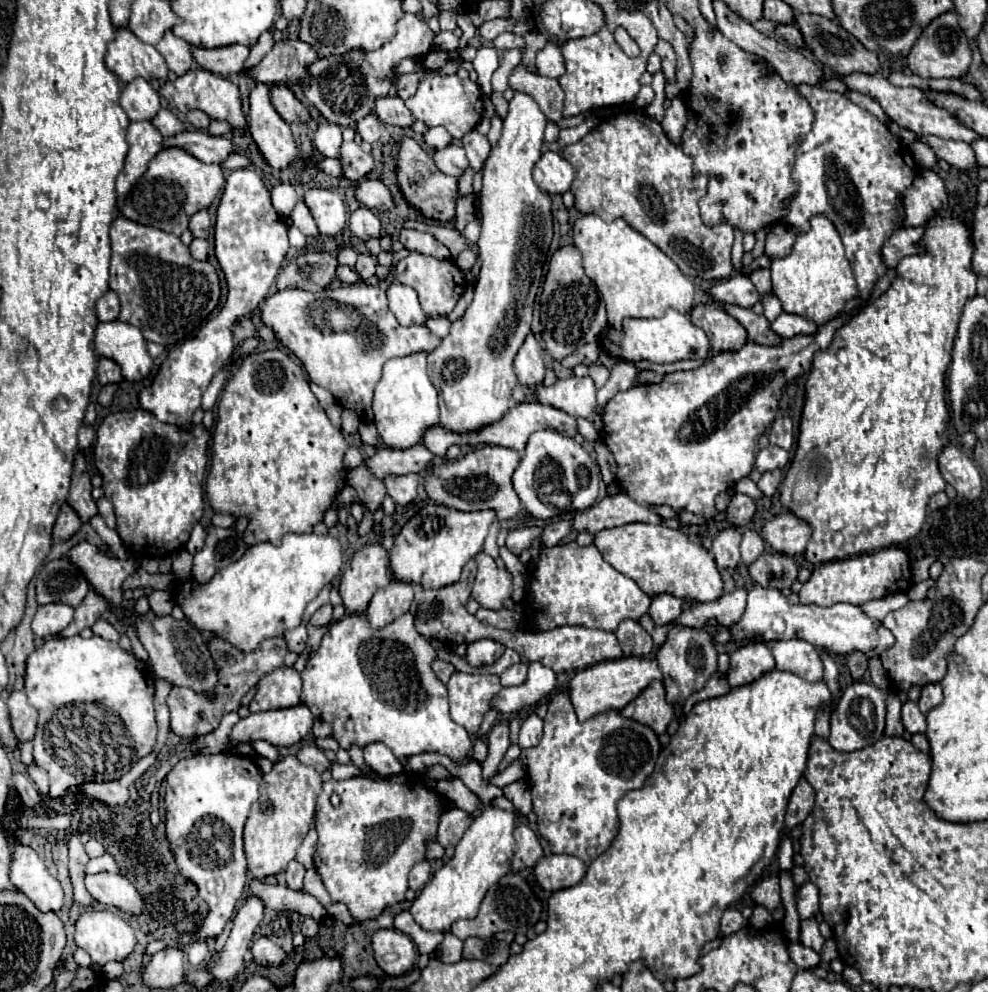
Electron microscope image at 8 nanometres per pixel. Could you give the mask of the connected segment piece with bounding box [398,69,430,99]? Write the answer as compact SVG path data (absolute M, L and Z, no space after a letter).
M420 69L420 71L416 71L416 73L402 75L402 77L398 79L398 93L400 93L400 97L402 97L402 99L412 97L412 95L416 93L416 89L418 89L418 85L420 85L420 81L422 81L422 77L424 77L426 73L430 73L430 69Z

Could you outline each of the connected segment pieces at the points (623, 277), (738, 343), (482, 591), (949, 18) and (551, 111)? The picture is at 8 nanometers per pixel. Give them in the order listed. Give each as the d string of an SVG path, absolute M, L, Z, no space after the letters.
M582 215L574 223L574 247L582 253L584 271L606 303L610 327L622 329L622 321L628 317L662 317L666 309L690 313L694 303L692 279L624 219L606 223L598 215Z
M704 303L696 305L690 313L696 327L702 327L706 335L710 335L712 353L718 355L722 351L738 351L748 341L746 329L730 317L718 303Z
M478 553L478 573L472 587L472 597L486 609L500 609L508 597L512 597L512 575L500 571L490 555Z
M948 11L944 15L940 15L938 19L934 19L918 37L918 41L914 43L914 47L910 49L908 55L908 67L914 75L920 75L924 79L928 77L962 77L972 63L972 51L968 47L968 39L964 35L964 31L958 25L958 17L954 11Z
M520 63L512 69L508 85L510 85L512 91L522 91L522 93L530 95L538 103L540 111L550 121L560 121L562 119L564 91L562 91L562 87L558 85L556 79L532 73Z

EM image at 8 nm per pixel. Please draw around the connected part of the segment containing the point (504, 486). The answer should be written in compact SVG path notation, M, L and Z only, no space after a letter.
M484 445L470 451L456 461L442 461L430 469L426 477L426 493L434 503L458 511L484 511L492 509L500 521L514 519L520 511L520 499L512 487L512 473L520 463L520 453L500 445Z

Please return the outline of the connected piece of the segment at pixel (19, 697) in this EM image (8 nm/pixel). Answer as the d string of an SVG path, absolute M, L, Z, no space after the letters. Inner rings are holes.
M12 691L8 695L8 711L10 711L10 721L14 735L20 743L32 741L36 733L36 723L38 723L38 713L36 709L28 703L24 691Z

